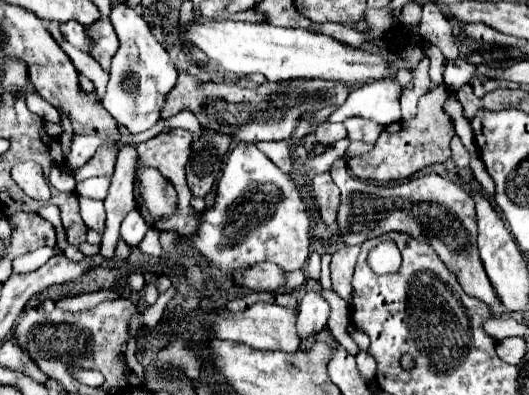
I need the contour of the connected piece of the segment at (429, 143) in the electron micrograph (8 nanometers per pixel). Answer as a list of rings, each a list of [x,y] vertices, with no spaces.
[[[438,86],[424,94],[418,102],[418,114],[410,120],[400,120],[386,126],[372,152],[348,160],[350,170],[362,180],[374,180],[384,184],[390,180],[408,178],[424,166],[444,162],[446,158],[450,158],[450,140],[456,132],[452,118],[442,110],[446,96],[446,86]]]

